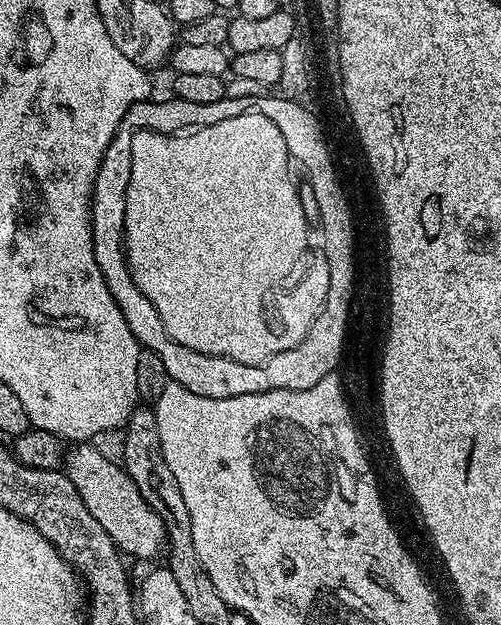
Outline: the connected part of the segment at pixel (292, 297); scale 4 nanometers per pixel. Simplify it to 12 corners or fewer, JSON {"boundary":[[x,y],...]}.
{"boundary":[[280,127],[129,138],[167,337],[260,365],[324,311]]}

